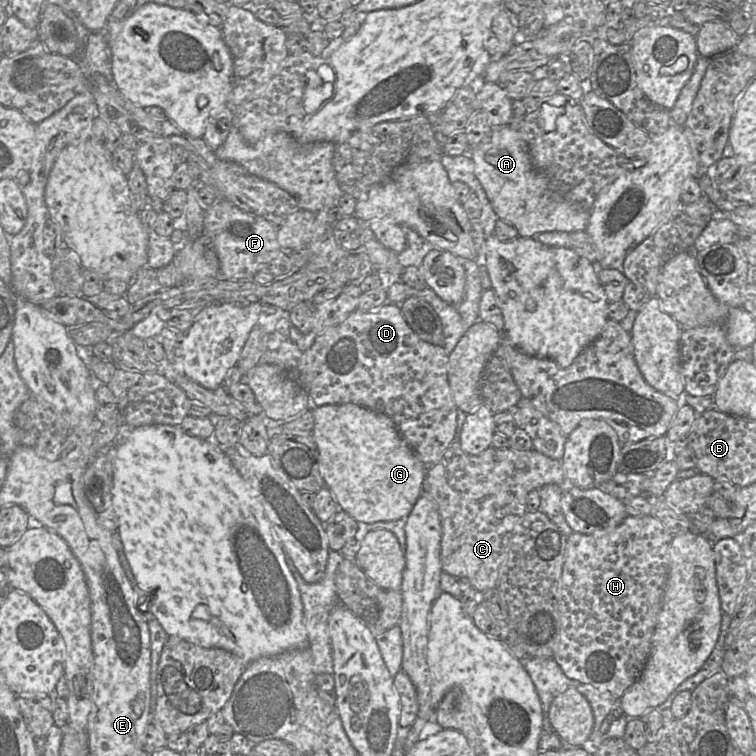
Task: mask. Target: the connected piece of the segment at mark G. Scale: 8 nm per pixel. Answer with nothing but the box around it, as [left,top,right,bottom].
[311,403,427,523]

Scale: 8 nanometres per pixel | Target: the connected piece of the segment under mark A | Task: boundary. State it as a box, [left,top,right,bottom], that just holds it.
[469,126,590,237]

